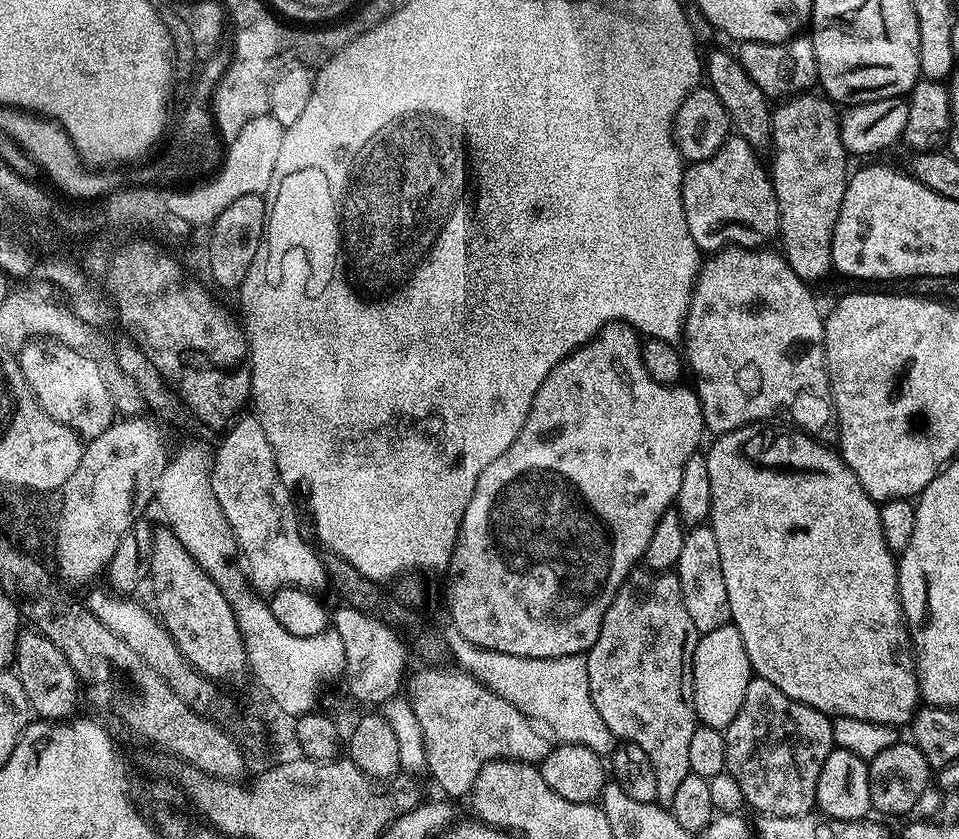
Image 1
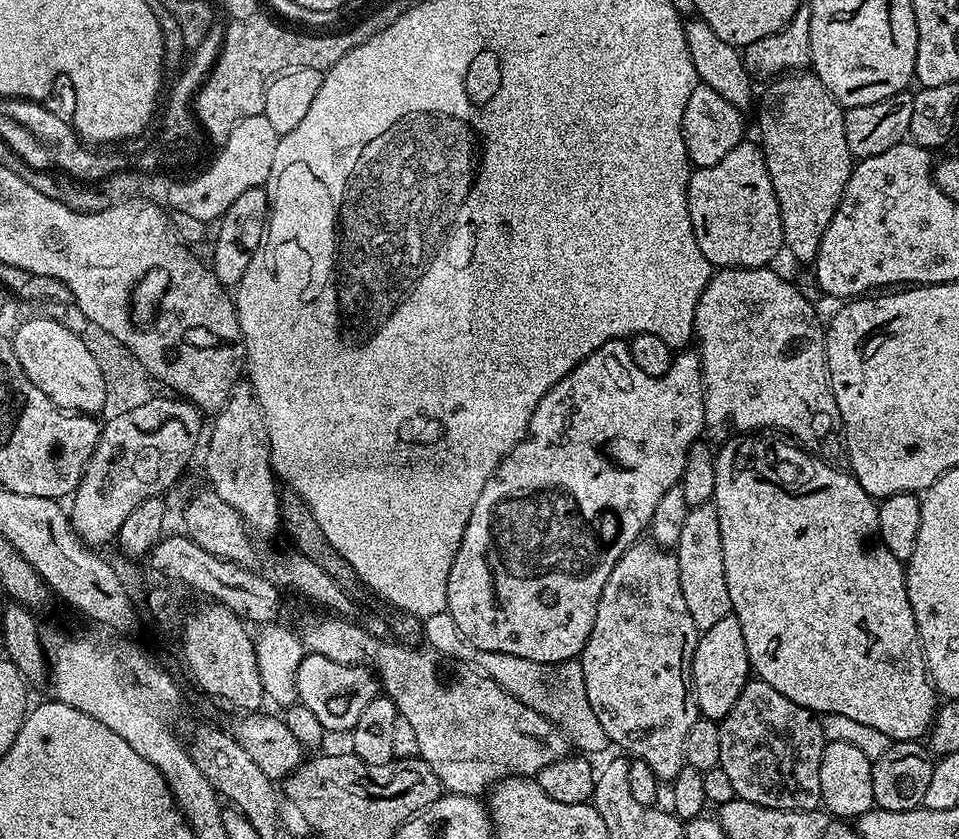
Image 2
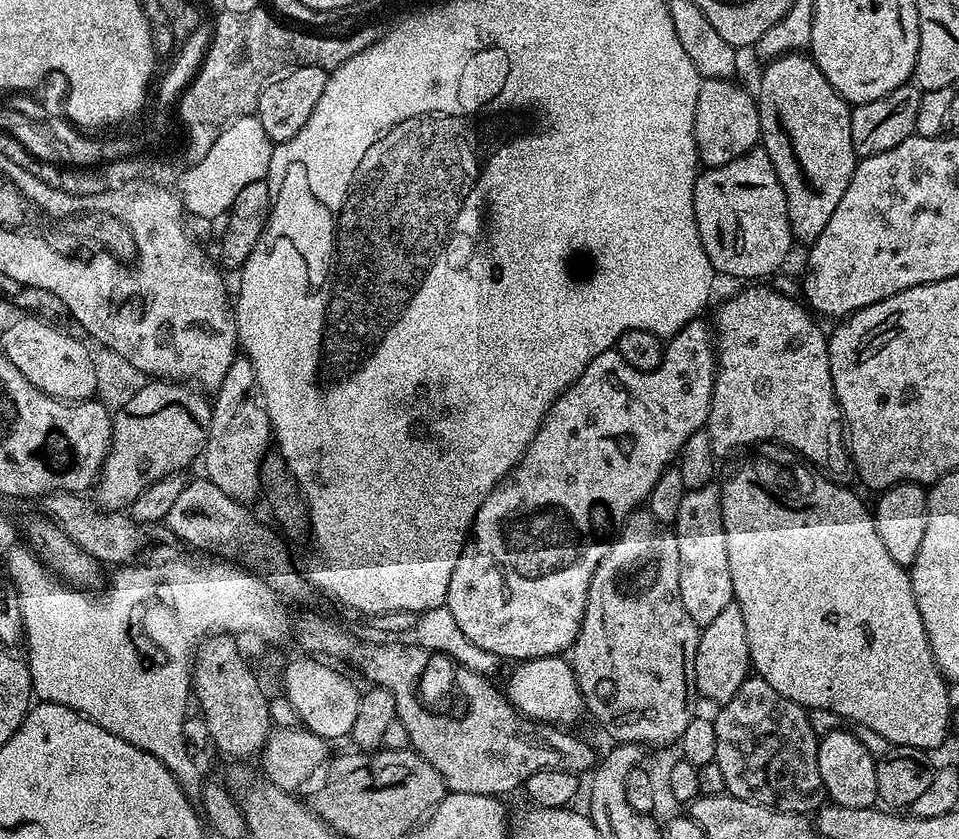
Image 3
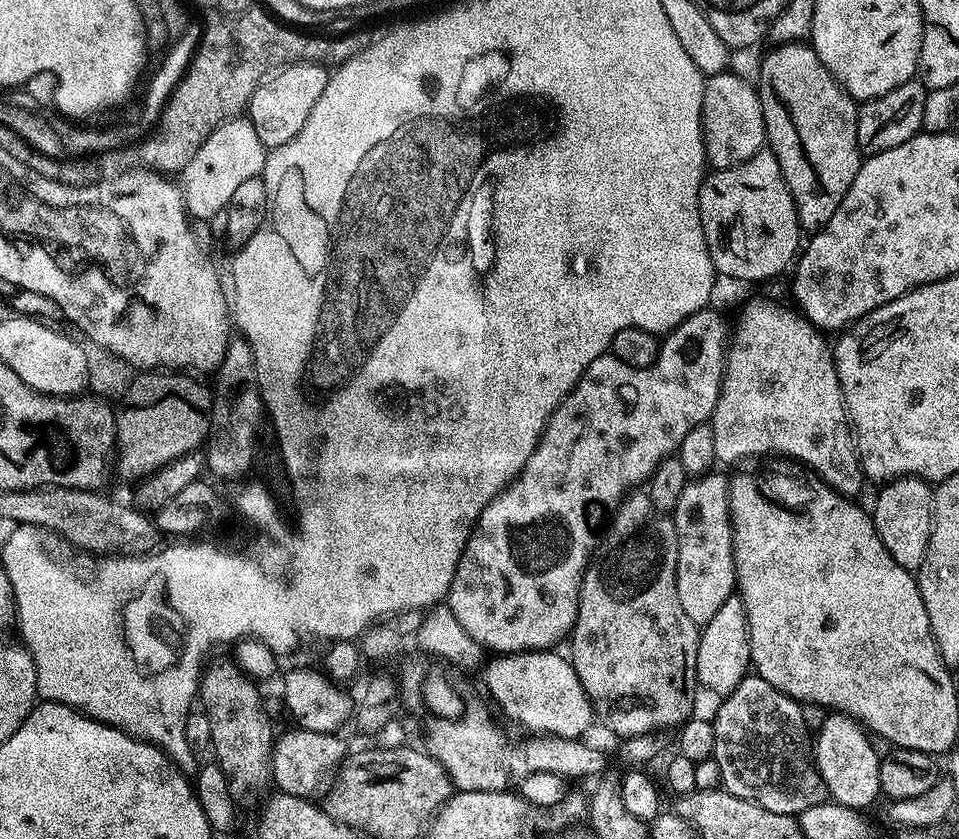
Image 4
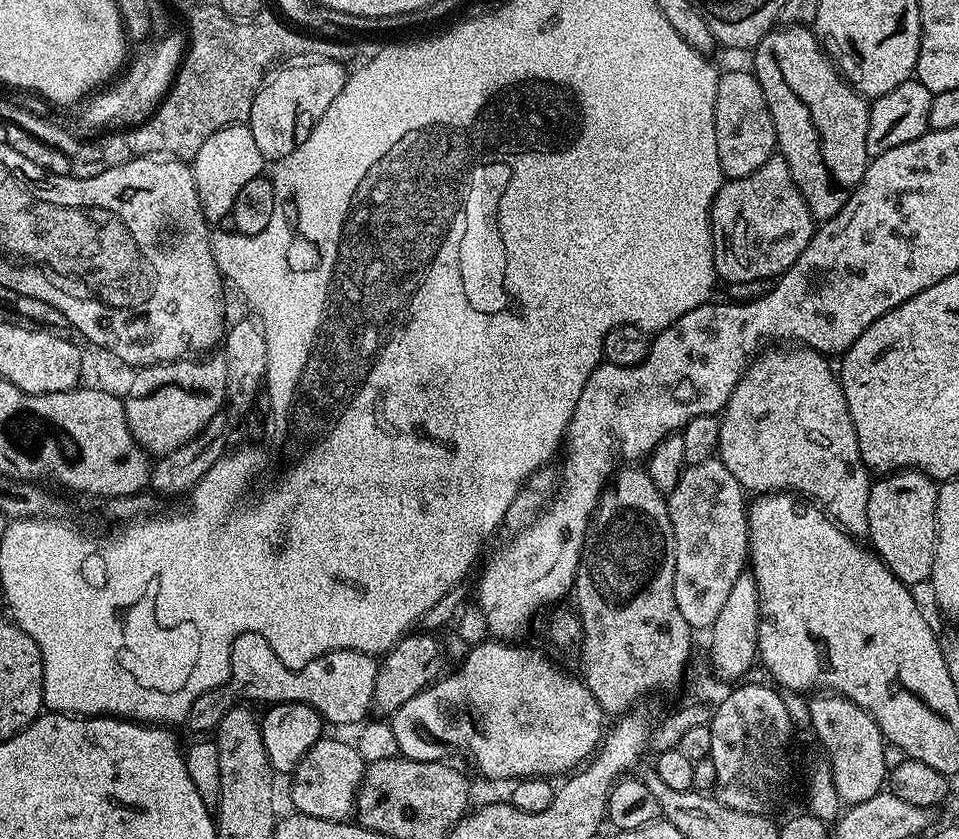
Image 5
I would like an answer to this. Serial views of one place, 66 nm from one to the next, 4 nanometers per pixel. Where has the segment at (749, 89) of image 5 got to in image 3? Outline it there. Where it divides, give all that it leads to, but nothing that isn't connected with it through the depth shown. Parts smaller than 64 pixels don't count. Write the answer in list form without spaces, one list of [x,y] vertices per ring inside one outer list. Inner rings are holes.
[[[701,79],[698,90],[698,104],[694,110],[694,142],[696,152],[700,156],[700,164],[704,168],[717,168],[726,162],[734,162],[734,158],[742,158],[752,148],[761,143],[760,109],[756,106],[753,93],[739,88],[732,80]]]

